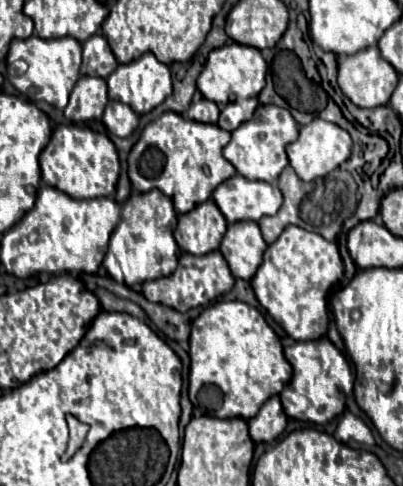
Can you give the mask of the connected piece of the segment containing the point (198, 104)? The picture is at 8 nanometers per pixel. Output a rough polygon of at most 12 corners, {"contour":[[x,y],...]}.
{"contour":[[195,95],[187,117],[217,123],[219,107],[203,95]]}

